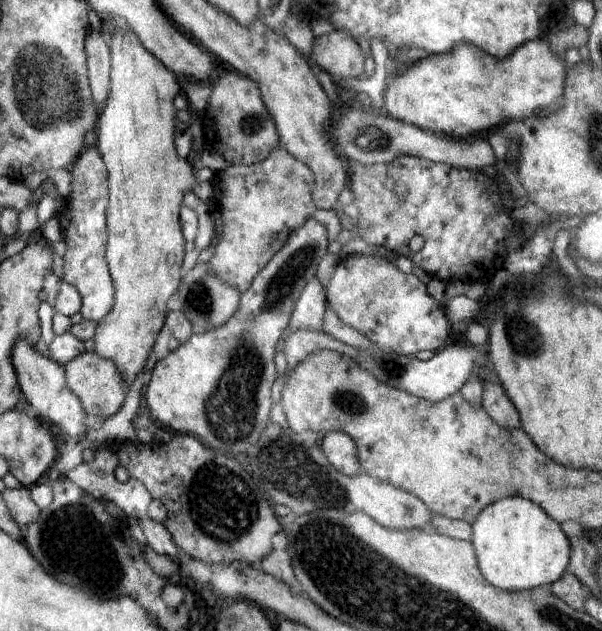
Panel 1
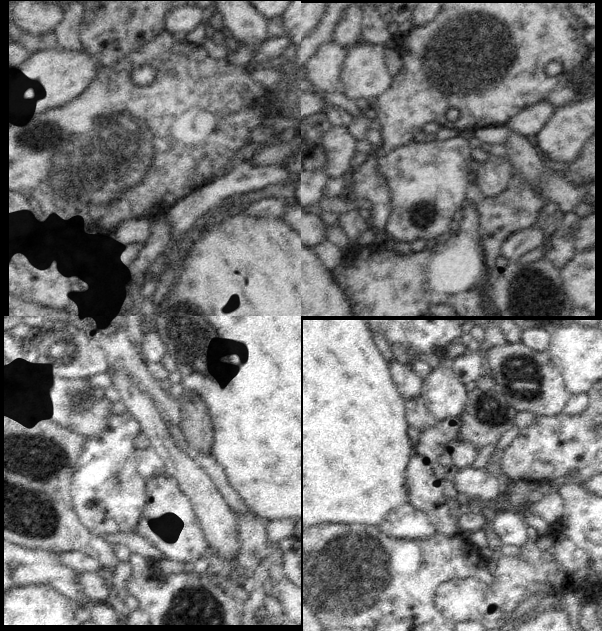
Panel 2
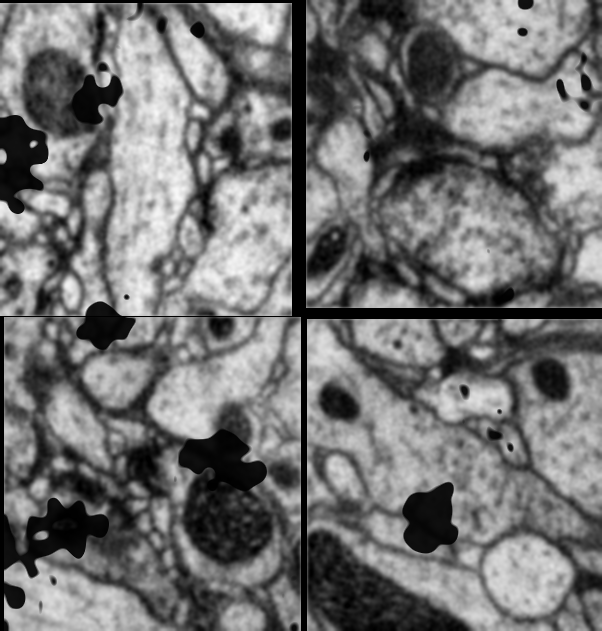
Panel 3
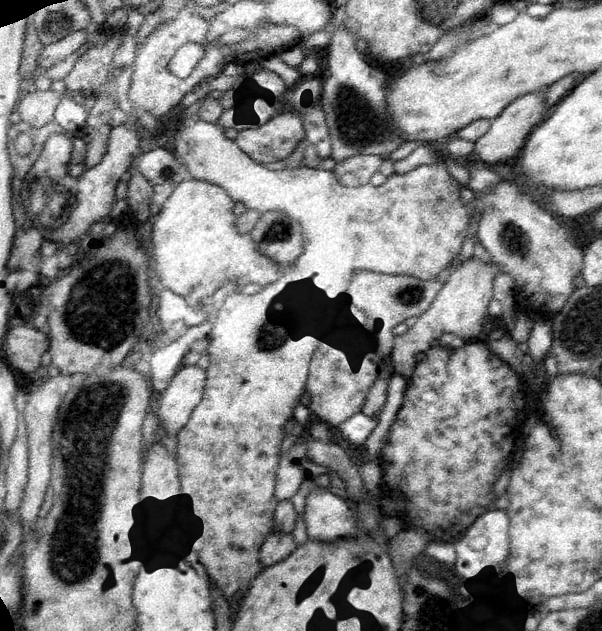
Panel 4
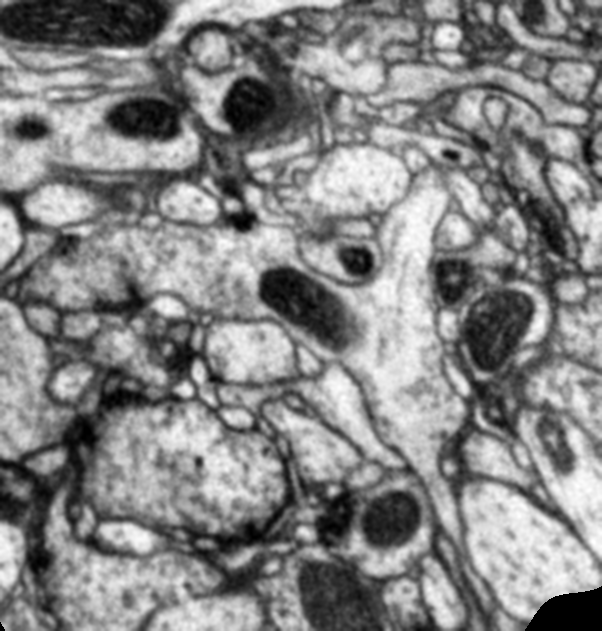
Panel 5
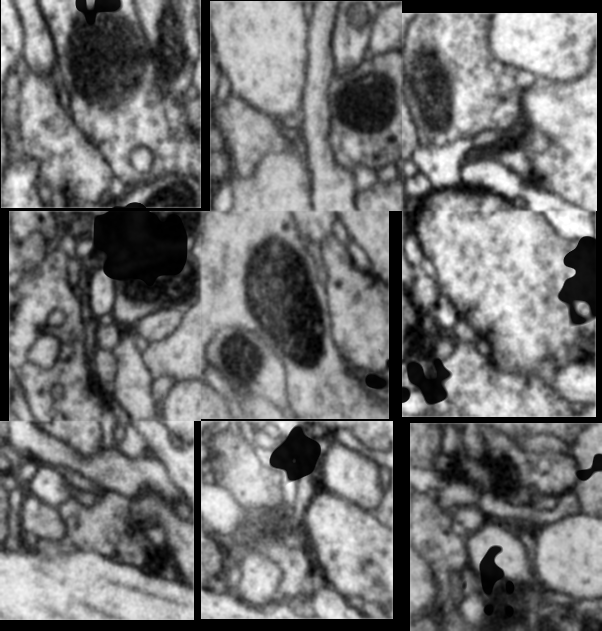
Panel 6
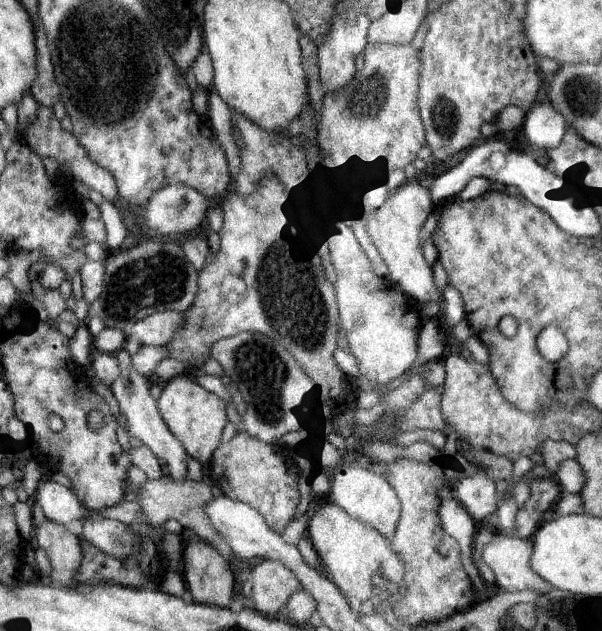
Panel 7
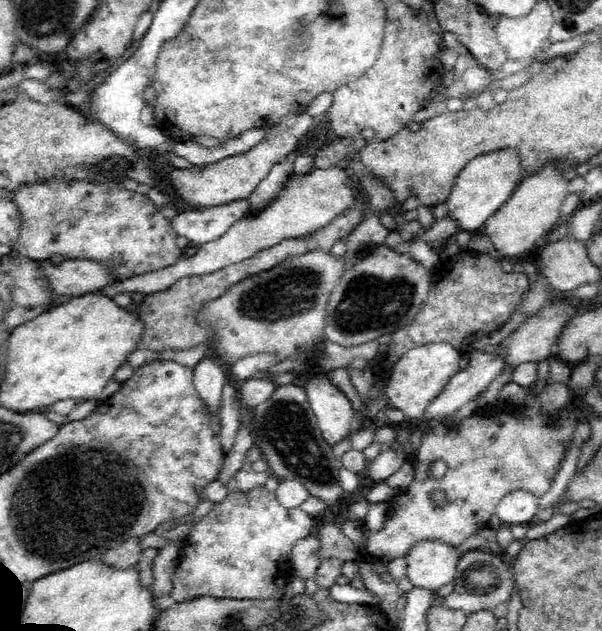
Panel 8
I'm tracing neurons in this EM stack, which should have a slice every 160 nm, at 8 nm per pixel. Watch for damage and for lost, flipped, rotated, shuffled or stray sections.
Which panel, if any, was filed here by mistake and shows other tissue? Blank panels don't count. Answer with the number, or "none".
2

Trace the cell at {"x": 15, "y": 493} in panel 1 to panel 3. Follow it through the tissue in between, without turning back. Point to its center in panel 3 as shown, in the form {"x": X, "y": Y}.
{"x": 17, "y": 509}

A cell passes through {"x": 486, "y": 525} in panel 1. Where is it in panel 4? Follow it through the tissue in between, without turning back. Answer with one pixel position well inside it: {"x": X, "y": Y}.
{"x": 173, "y": 611}

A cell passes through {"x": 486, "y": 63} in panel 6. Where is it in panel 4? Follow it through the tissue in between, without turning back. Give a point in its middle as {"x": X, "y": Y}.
{"x": 596, "y": 334}

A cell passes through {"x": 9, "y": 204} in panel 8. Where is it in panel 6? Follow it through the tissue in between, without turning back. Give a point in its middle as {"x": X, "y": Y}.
{"x": 397, "y": 26}

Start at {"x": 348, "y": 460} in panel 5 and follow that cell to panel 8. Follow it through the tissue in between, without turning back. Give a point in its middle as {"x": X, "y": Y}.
{"x": 235, "y": 177}

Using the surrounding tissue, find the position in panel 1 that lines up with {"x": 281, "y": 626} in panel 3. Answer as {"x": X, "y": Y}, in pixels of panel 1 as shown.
{"x": 295, "y": 617}

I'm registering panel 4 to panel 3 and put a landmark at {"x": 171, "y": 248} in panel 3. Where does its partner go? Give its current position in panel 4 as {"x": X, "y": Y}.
{"x": 344, "y": 152}

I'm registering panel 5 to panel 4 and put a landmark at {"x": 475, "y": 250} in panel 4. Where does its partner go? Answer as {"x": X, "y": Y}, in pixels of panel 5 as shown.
{"x": 395, "y": 462}

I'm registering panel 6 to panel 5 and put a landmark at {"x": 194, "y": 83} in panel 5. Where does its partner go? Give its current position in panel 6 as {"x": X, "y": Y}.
{"x": 285, "y": 568}

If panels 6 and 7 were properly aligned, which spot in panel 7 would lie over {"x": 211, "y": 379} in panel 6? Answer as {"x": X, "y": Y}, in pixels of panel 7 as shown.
{"x": 224, "y": 381}

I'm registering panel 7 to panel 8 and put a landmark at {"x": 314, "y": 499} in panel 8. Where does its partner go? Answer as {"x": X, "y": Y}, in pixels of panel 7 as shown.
{"x": 84, "y": 298}

